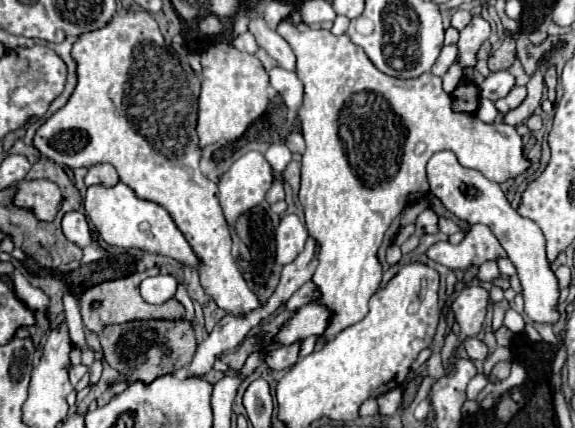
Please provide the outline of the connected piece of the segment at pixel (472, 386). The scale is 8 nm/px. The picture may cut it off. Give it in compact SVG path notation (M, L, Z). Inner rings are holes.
M475 374L467 386L467 398L469 400L477 400L477 394L487 386L487 376L485 374Z

